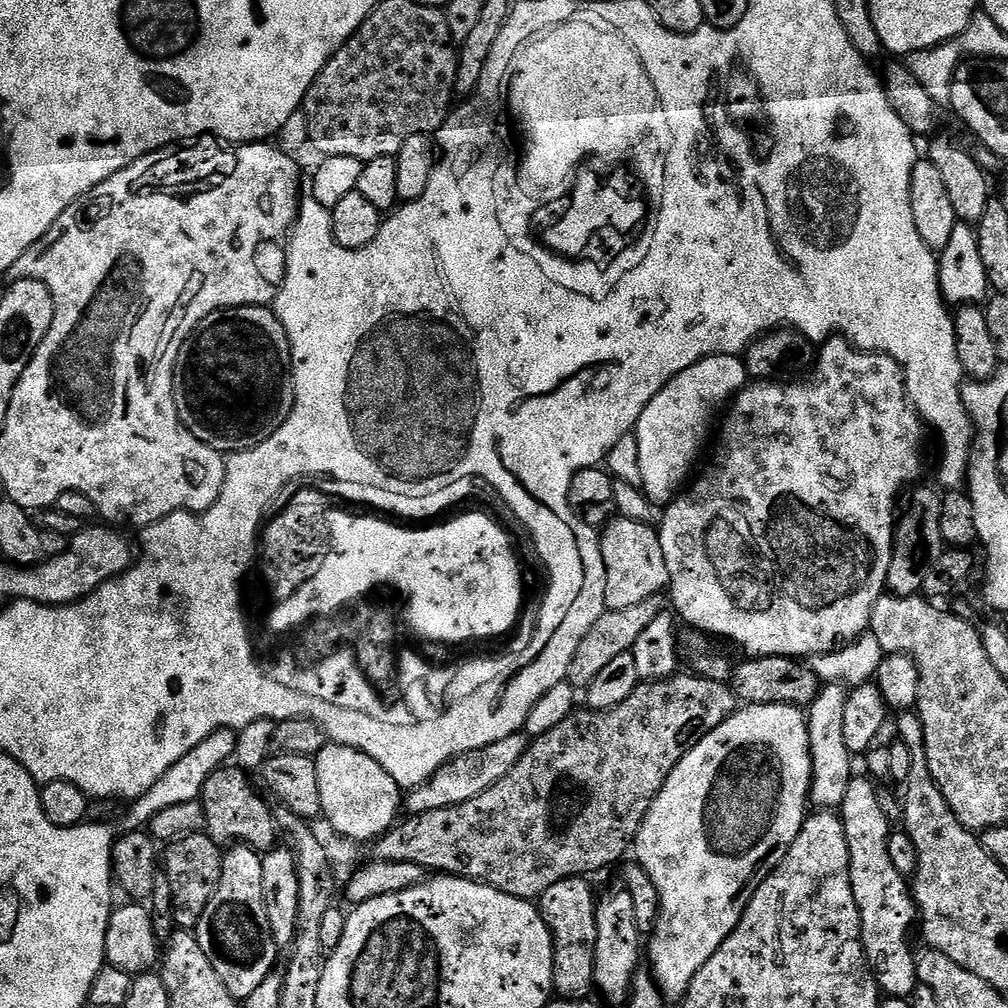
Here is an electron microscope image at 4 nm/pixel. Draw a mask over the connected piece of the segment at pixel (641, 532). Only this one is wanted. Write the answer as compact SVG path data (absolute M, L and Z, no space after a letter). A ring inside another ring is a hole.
M612 518L603 525L599 537L604 559L605 609L626 610L626 606L646 602L646 598L663 593L663 588L665 591L668 584L666 560L662 558L659 531L651 523Z

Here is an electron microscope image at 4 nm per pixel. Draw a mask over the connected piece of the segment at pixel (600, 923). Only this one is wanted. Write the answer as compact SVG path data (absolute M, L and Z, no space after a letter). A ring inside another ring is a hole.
M622 886L617 892L608 892L596 901L596 925L598 926L598 942L594 950L594 988L601 992L612 1004L623 1005L629 999L632 981L641 967L642 929L636 922L636 903L634 898Z

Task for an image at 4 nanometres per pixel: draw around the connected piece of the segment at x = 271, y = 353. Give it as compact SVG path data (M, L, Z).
M268 306L223 308L202 318L178 354L172 381L182 423L194 438L222 454L266 442L296 401L288 335Z

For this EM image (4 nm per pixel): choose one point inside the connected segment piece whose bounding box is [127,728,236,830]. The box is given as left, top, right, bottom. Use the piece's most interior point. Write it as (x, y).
(184, 782)

